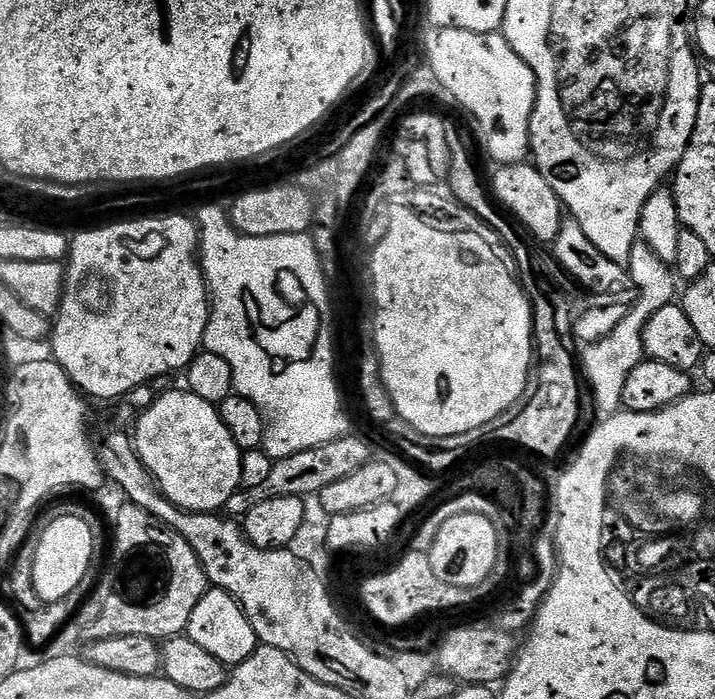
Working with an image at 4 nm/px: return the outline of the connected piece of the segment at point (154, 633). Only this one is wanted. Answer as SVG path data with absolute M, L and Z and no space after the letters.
M127 502L116 512L112 557L100 584L100 613L92 624L92 640L142 634L163 642L187 629L194 606L202 602L210 585L198 554L178 532L165 528L155 516Z

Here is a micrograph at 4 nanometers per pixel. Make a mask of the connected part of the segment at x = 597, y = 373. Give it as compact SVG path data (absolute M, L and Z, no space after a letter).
M637 242L633 246L626 272L640 290L640 301L625 315L623 326L613 330L605 340L594 342L583 349L582 376L587 387L588 384L592 387L592 400L601 417L613 416L615 412L621 411L624 402L622 390L626 390L626 378L630 378L630 370L634 370L634 366L643 364L646 359L640 331L655 312L662 310L662 306L673 303L675 296L672 295L676 292L676 284L678 285L673 269L664 264L662 258L658 258L658 254L654 254L654 250L650 250L650 246L643 242Z

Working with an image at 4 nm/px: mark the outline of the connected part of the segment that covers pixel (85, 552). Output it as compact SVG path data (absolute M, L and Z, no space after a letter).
M57 515L56 519L43 525L40 541L34 554L34 590L45 605L64 600L88 576L92 564L92 547L97 537L77 516Z

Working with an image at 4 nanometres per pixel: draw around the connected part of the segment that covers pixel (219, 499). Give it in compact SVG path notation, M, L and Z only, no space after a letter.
M164 392L144 413L134 431L136 452L164 497L186 512L217 513L241 482L243 453L222 423L219 409L193 392Z

